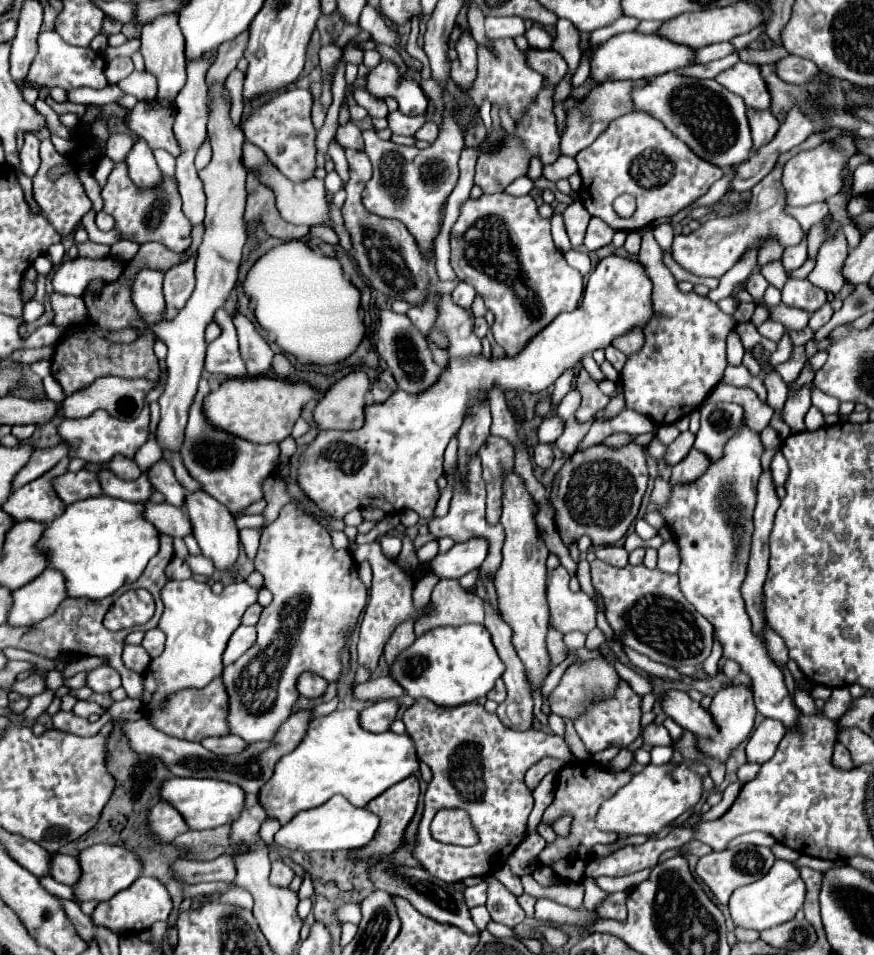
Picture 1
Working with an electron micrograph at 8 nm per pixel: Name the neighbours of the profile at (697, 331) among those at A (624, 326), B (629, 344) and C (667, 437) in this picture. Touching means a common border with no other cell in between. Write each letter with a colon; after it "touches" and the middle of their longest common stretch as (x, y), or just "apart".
A: touches (651, 293)
B: touches (641, 347)
C: touches (665, 425)

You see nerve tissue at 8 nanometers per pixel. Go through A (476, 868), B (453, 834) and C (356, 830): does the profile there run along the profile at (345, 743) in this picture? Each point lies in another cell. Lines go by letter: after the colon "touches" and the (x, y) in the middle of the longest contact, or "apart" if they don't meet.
A: touches (414, 745)
B: apart
C: touches (323, 803)

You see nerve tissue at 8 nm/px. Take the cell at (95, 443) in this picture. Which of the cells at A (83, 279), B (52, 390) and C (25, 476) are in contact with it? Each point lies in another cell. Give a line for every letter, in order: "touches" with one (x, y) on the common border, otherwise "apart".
A: apart
B: apart
C: touches (68, 448)

